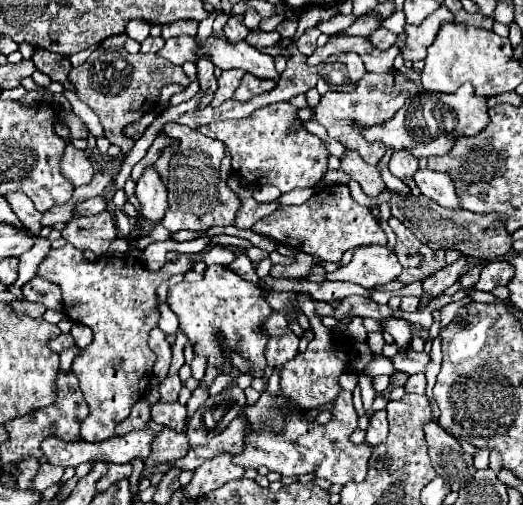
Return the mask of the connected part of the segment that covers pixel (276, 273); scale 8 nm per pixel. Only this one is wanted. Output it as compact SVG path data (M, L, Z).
M298 253L294 257L294 263L292 265L272 265L270 269L270 275L272 277L282 277L282 279L304 279L310 275L312 267L316 265L314 257L306 255L306 253Z

